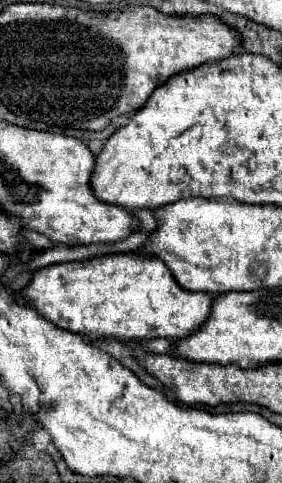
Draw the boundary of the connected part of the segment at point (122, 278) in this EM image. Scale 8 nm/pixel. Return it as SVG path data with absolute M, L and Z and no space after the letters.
M109 253L103 257L93 257L85 261L57 263L33 273L31 283L23 289L23 295L31 305L51 323L61 329L85 335L89 339L97 337L117 337L117 339L183 339L189 337L205 319L209 317L209 307L213 307L213 297L209 293L189 293L185 291L157 257L139 253Z

